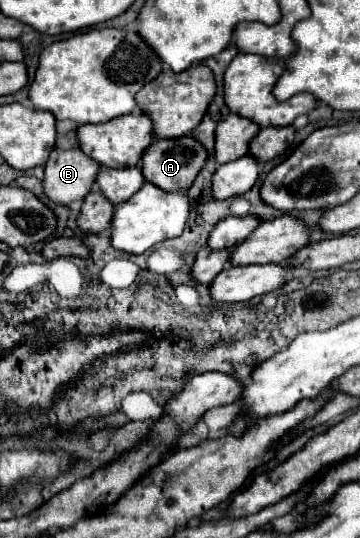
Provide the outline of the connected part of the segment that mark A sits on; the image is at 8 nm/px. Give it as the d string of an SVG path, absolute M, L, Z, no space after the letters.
M184 135L182 139L180 137L158 139L148 147L148 151L142 157L142 173L146 181L158 185L164 191L178 191L178 189L188 189L188 185L192 185L200 169L206 165L206 161L208 161L206 147L192 135Z

